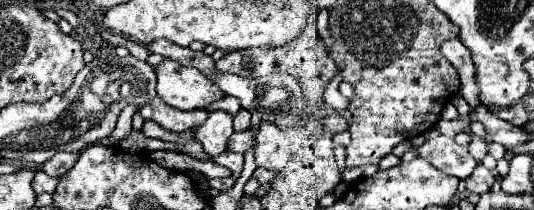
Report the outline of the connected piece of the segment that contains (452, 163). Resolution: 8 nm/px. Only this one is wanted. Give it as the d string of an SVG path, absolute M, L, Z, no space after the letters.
M445 135L427 139L417 147L417 155L435 165L439 171L455 175L459 179L467 179L477 165L465 145L459 145L453 137Z

